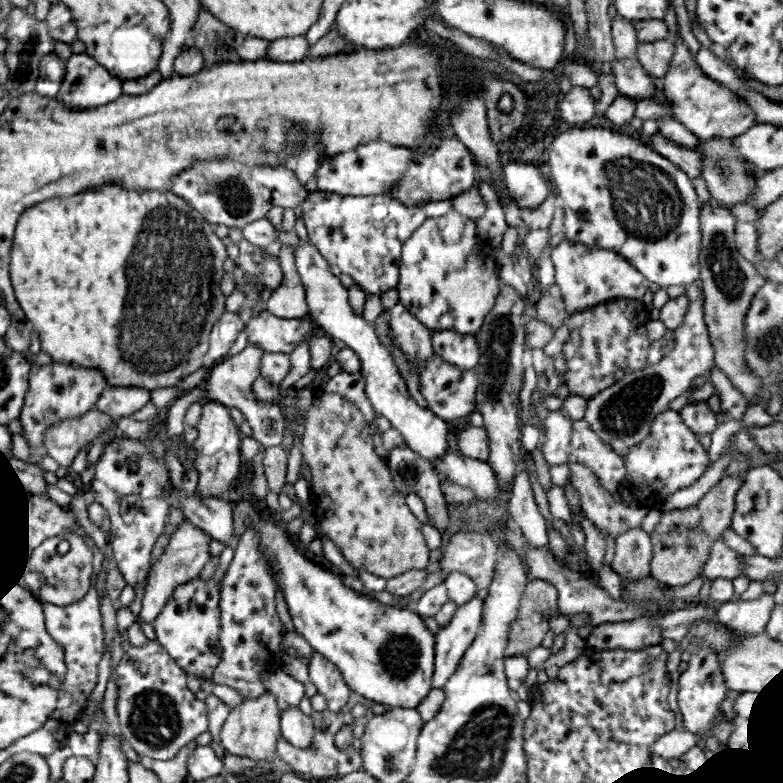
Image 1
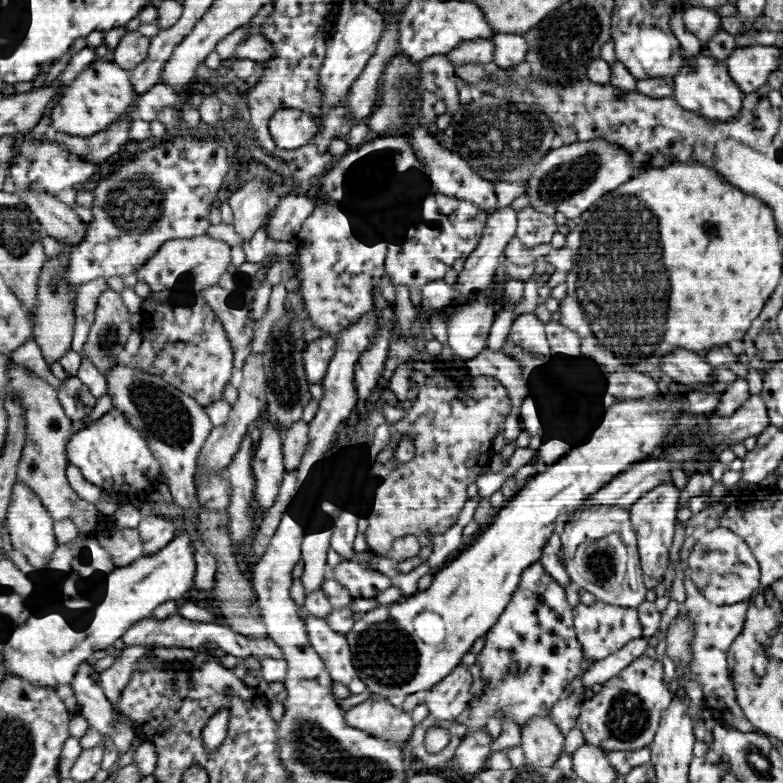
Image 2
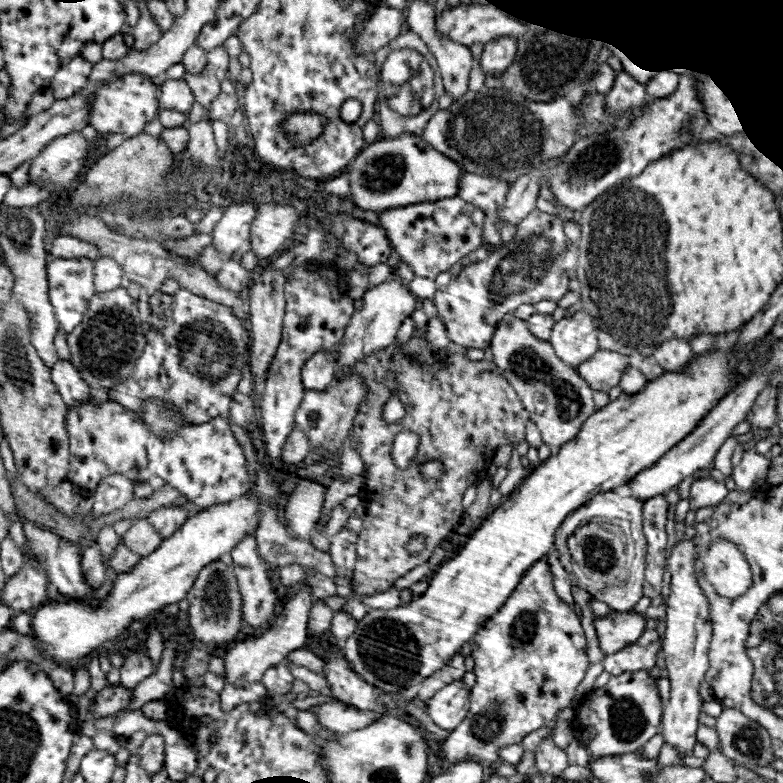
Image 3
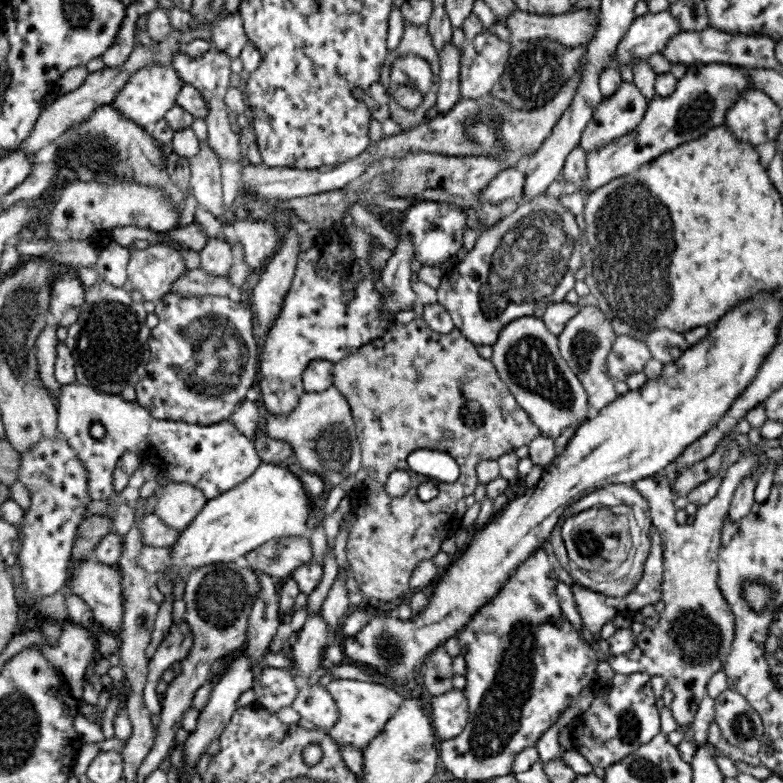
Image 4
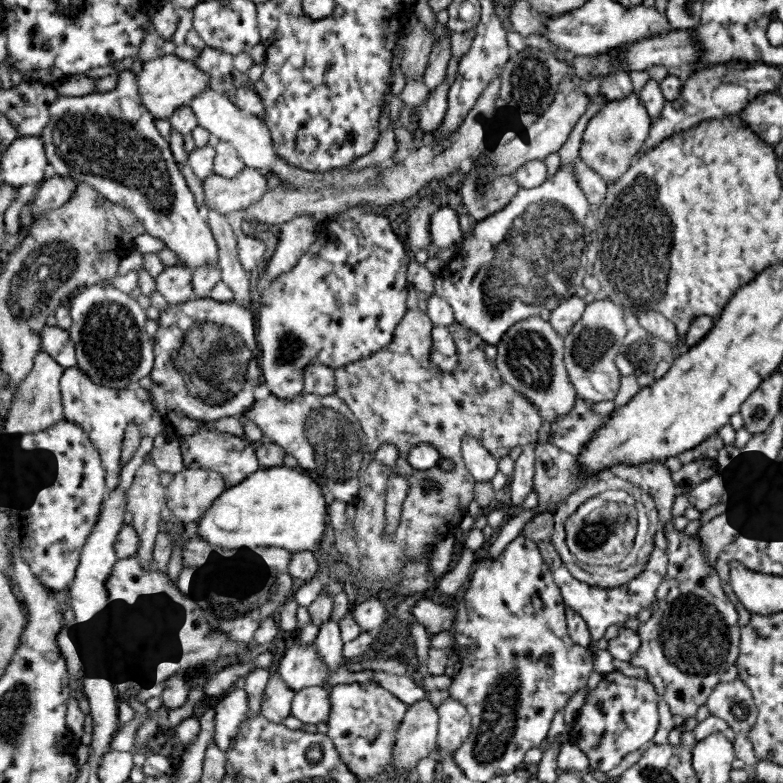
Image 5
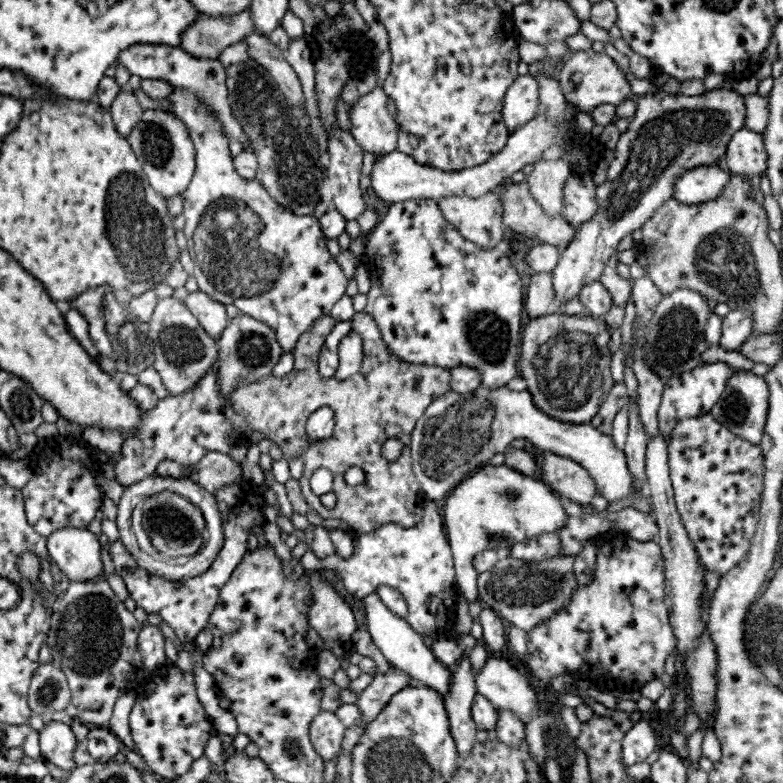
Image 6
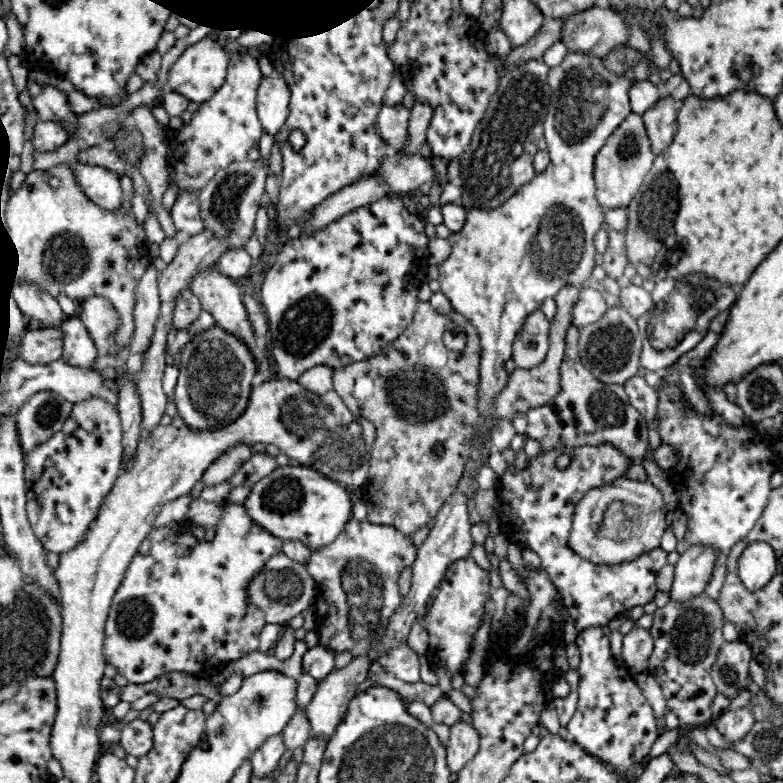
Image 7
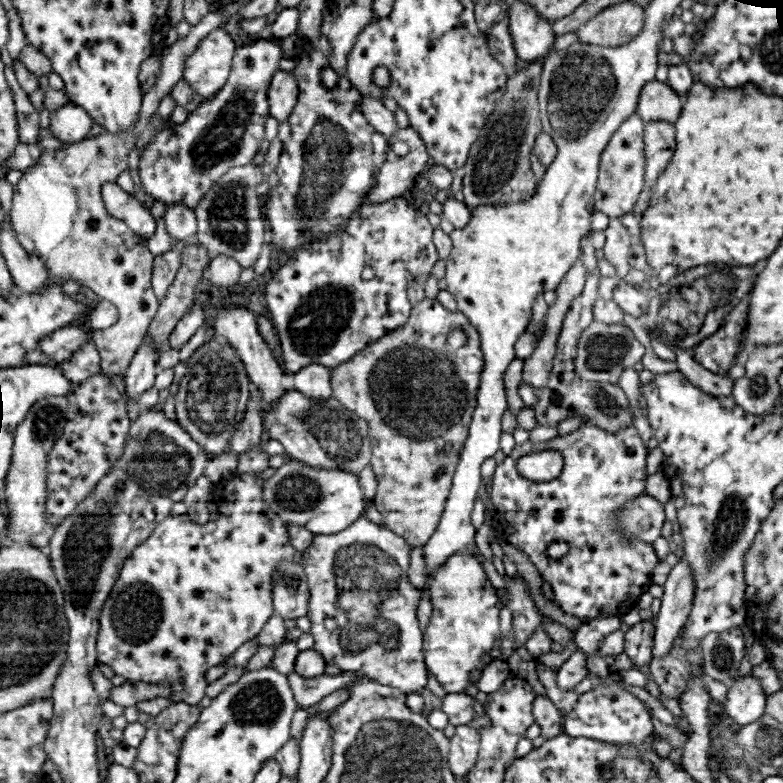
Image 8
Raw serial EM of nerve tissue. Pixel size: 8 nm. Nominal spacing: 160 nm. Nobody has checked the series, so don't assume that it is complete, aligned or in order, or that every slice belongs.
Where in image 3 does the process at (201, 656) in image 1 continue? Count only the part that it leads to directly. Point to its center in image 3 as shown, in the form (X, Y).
(620, 629)

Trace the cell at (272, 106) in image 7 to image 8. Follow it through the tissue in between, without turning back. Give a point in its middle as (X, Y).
(285, 93)

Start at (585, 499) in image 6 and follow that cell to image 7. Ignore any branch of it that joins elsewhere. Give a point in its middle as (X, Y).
(224, 470)

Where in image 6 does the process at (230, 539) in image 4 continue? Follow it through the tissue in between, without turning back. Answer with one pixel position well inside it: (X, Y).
(488, 511)

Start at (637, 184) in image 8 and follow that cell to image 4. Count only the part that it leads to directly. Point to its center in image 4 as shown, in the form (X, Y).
(616, 116)

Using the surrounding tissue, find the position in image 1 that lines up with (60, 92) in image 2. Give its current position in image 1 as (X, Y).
(722, 92)

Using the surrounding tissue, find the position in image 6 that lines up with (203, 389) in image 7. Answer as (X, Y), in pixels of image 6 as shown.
(579, 389)

